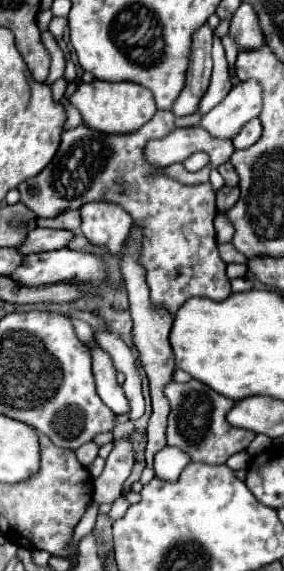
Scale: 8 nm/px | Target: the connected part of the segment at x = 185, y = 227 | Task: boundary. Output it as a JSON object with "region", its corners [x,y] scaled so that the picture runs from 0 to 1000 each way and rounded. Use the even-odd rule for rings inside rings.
{"region":[[[549,194],[549,201],[479,233],[451,236],[359,236],[324,229],[296,219],[225,229],[211,257],[190,278],[134,303],[134,310],[106,310],[63,324],[70,352],[127,373],[127,380],[197,380],[239,366],[282,366],[296,356],[317,352],[387,352],[415,356],[444,366],[472,391],[507,405],[493,461],[521,475],[521,503],[535,513],[535,531],[549,538],[577,538],[599,548],[620,548],[627,538],[662,527],[669,520],[732,520],[754,527],[789,527],[810,510],[810,489],[796,485],[796,461],[768,447],[761,405],[754,405],[754,380],[761,380],[761,335],[739,320],[704,324],[641,324],[577,306],[521,306],[528,299],[556,296],[507,282],[507,254],[528,243],[585,240],[613,226],[613,201],[599,194]]]}

